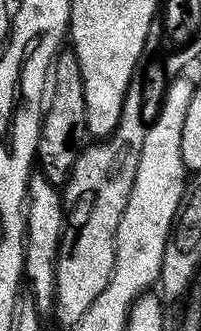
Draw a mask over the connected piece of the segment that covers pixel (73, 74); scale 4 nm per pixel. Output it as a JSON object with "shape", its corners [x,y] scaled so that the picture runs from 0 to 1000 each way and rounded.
{"shape":[[[318,151],[294,160],[269,199],[274,236],[284,272],[269,290],[259,284],[244,293],[229,335],[214,341],[179,477],[204,523],[239,535],[254,553],[299,562],[348,529],[348,514],[378,477],[428,444],[448,408],[433,393],[413,236],[398,224],[393,187],[353,154]]]}

